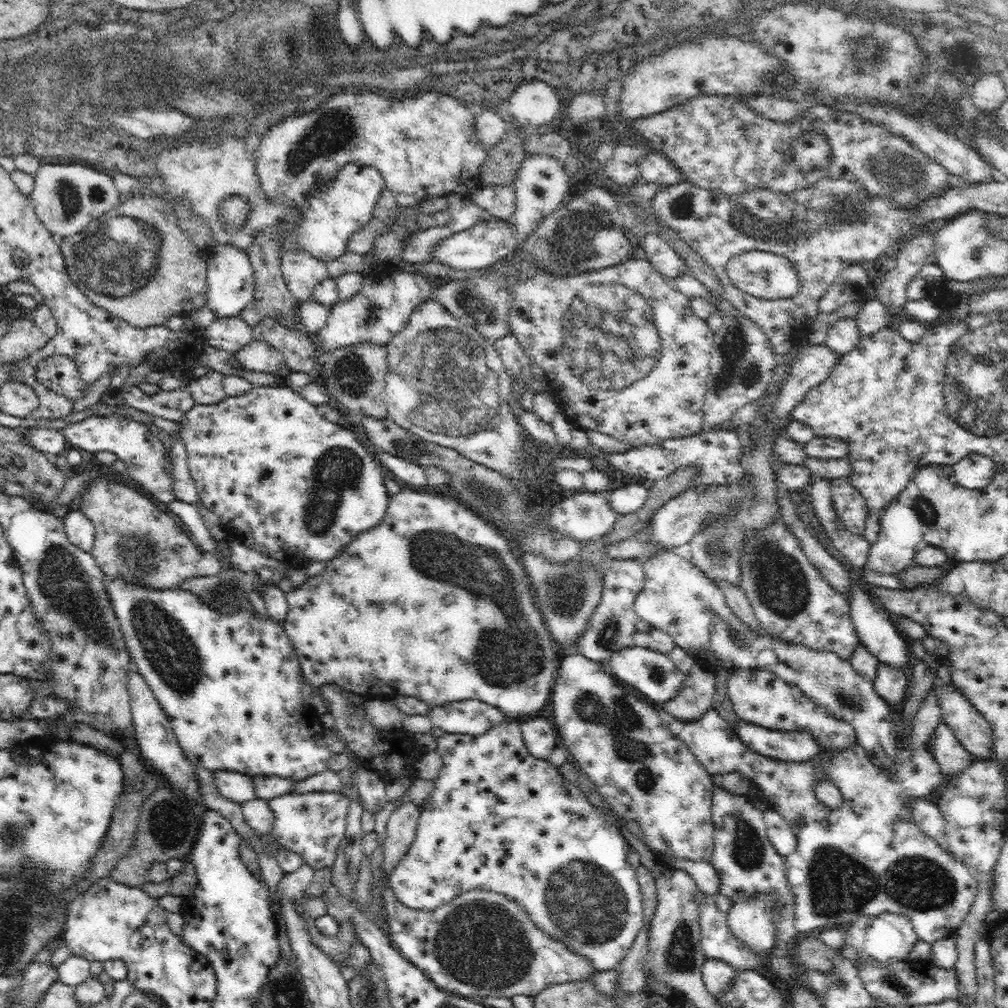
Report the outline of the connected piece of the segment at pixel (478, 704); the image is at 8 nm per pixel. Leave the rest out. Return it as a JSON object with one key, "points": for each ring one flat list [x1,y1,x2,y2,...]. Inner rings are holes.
{"points":[[476,699,432,707,428,716,434,727,446,733,472,736,486,734,504,720,504,714,498,708]]}

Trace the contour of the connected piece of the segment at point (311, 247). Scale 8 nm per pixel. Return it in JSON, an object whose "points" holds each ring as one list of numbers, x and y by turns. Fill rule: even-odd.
{"points":[[347,164,336,174,336,178,332,178,330,182,320,181,318,185,320,185,318,192,314,192,312,196,306,196,309,202,306,202,305,210,302,211,302,222,296,230,296,245,298,245,300,251,308,252,314,258,326,262,350,252,352,234,372,220,374,206,376,206,378,197,381,196,381,192,385,187,385,180,375,166]]}

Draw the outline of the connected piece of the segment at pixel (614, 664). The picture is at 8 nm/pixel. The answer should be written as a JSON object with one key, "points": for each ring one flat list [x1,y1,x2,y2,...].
{"points":[[628,646,628,648,616,650,606,666,608,670,612,670,617,680,620,678,619,681,622,684,641,698,658,706,673,700,679,694,687,676,674,665,674,661,667,654,654,652,643,646]]}

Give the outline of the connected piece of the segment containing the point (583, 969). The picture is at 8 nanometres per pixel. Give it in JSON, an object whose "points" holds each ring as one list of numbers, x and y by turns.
{"points":[[387,876,381,890,386,928,392,948,398,950,413,966,420,968,440,990,456,992,462,997,485,998,494,995,510,999,516,994,535,997,541,990,553,984,584,980,599,974,588,958,544,933,516,901,504,894,490,890,470,890,457,894,450,904,440,904,429,912,413,910,402,904,387,884]]}

